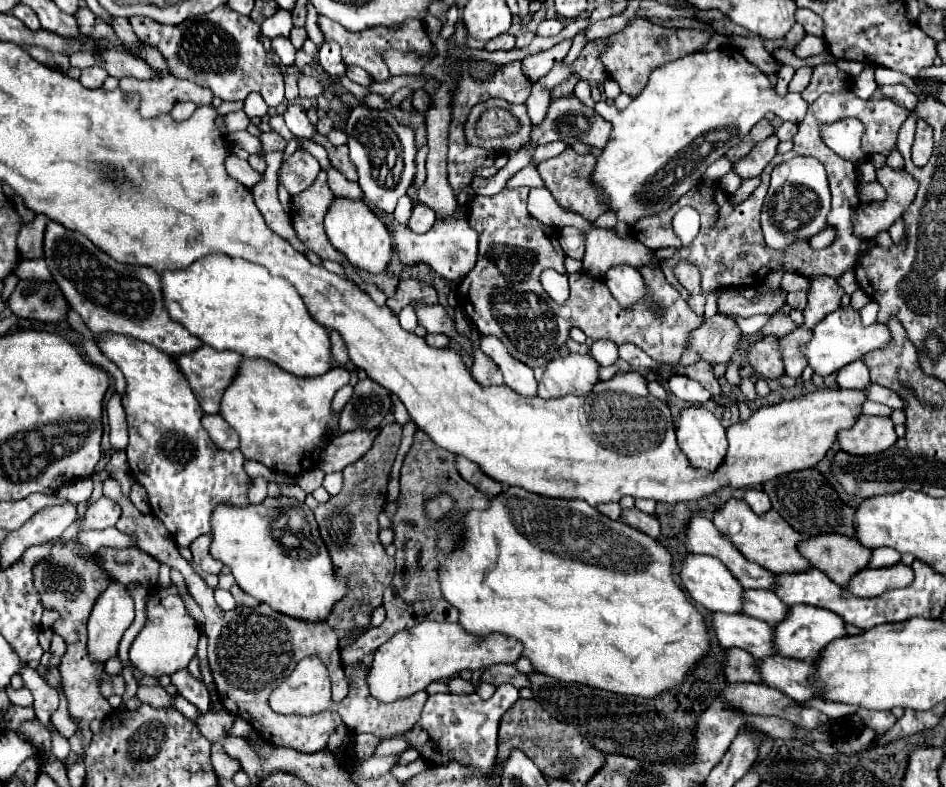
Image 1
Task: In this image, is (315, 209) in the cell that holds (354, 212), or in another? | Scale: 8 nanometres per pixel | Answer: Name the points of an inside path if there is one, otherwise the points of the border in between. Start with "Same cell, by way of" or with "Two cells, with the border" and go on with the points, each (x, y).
Two cells, with the border (334, 198), (331, 208), (325, 215), (325, 231), (331, 245), (340, 254), (344, 255), (346, 262)

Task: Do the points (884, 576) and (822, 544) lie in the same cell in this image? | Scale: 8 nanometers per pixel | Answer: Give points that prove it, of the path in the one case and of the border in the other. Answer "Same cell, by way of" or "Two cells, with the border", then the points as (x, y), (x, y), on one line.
Two cells, with the border (845, 588), (850, 583), (850, 580), (856, 574), (859, 574), (859, 571), (862, 571), (863, 569), (866, 569), (869, 566)

